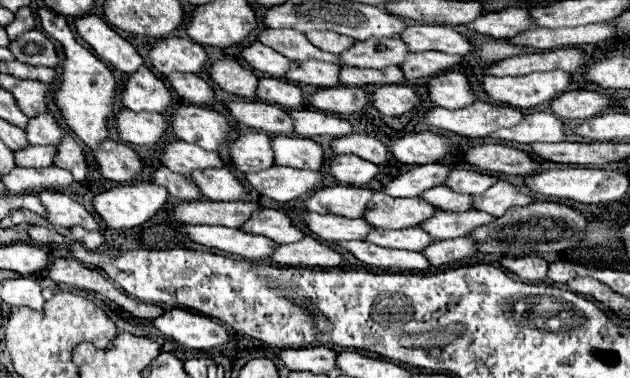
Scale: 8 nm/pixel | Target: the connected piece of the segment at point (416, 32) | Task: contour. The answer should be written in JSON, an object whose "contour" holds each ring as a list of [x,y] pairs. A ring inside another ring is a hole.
{"contour":[[[408,25],[400,39],[408,45],[408,51],[412,53],[434,49],[466,55],[472,49],[472,43],[448,25]]]}

